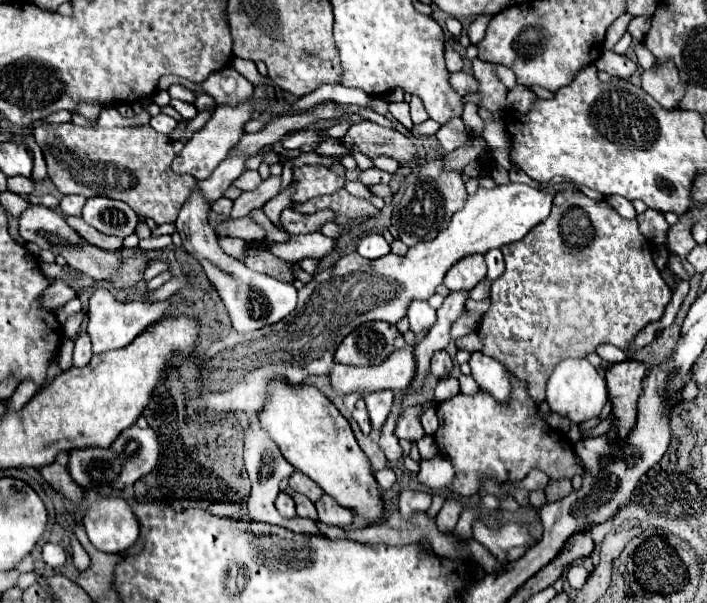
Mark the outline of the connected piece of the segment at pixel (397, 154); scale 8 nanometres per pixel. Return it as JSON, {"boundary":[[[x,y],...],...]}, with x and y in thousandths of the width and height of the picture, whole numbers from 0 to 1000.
{"boundary":[[[530,202],[499,206],[482,235],[491,252],[516,255],[525,265],[533,259],[547,259],[559,269],[584,269],[590,262],[590,245],[576,226]]]}

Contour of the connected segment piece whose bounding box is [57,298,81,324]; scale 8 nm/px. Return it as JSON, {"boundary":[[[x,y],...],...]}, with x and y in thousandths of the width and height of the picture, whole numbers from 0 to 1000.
{"boundary":[[[103,494],[100,501],[95,501],[92,507],[89,507],[89,517],[81,517],[81,527],[83,527],[83,534],[89,537],[100,521],[106,521],[106,517],[112,517],[115,514],[115,501],[112,501],[112,494]]]}

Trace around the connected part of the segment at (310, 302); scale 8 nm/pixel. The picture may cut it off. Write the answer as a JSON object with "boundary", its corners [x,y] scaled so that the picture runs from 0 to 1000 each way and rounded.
{"boundary":[[[717,305],[697,315],[678,312],[658,342],[641,355],[635,375],[610,401],[593,401],[590,408],[579,411],[573,425],[547,421],[533,431],[519,431],[505,418],[491,421],[477,431],[477,438],[465,448],[457,448],[443,458],[437,471],[423,481],[423,504],[414,521],[400,527],[386,541],[375,541],[369,547],[338,554],[327,547],[318,564],[304,567],[287,597],[284,607],[284,657],[290,670],[301,680],[347,680],[355,683],[366,677],[378,660],[378,637],[386,627],[400,627],[403,633],[423,640],[434,624],[457,624],[465,620],[471,610],[471,587],[485,561],[502,547],[502,541],[516,537],[522,531],[545,531],[550,537],[562,537],[579,511],[579,501],[607,498],[615,488],[615,478],[627,471],[632,448],[658,425],[666,421],[686,421],[697,411],[709,411],[711,405],[723,405],[737,398],[754,375],[768,368],[779,352],[782,322],[754,322],[754,312],[745,305]]]}

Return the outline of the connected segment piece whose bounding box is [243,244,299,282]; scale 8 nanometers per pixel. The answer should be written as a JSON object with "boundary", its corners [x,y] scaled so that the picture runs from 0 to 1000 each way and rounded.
{"boundary":[[[361,405],[352,411],[349,418],[349,428],[344,431],[352,444],[358,448],[366,448],[372,454],[380,454],[380,458],[389,458],[395,464],[403,464],[403,468],[412,468],[417,464],[414,454],[412,454],[412,444],[423,444],[420,434],[403,434],[392,425],[386,425],[378,411]]]}

